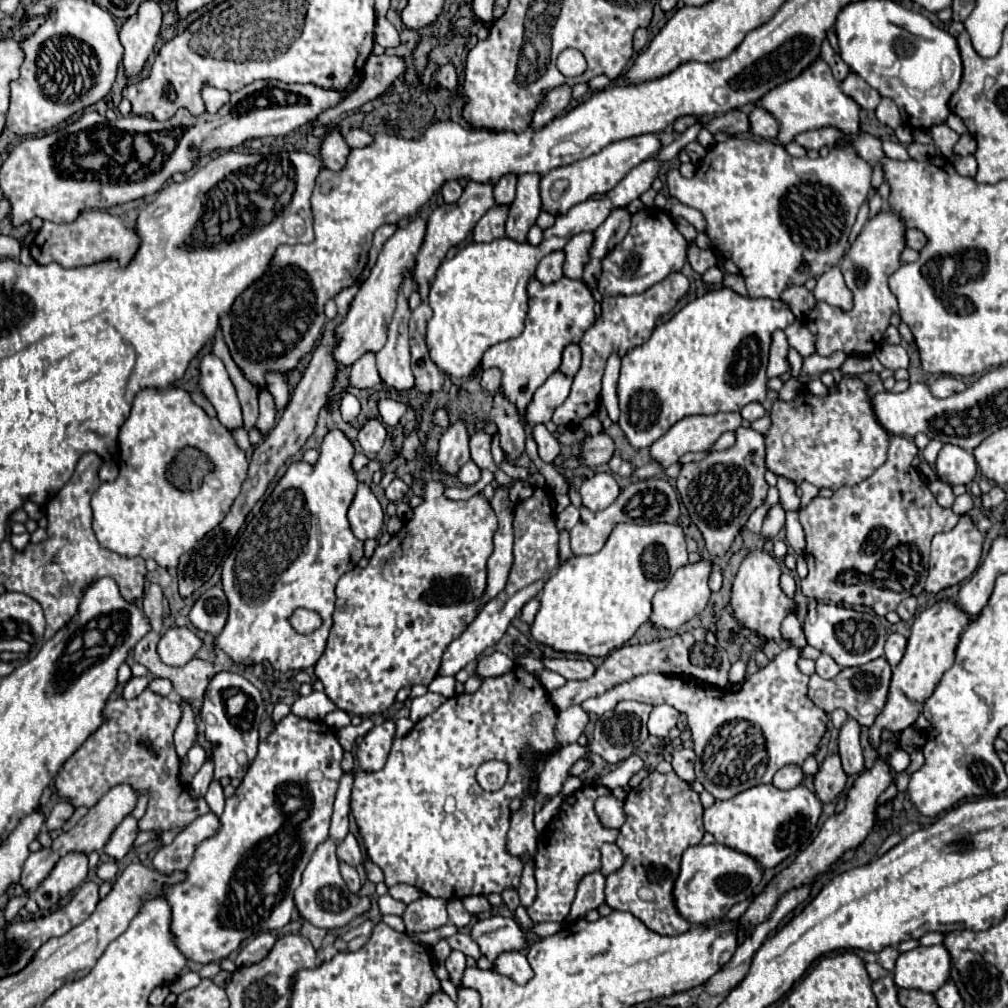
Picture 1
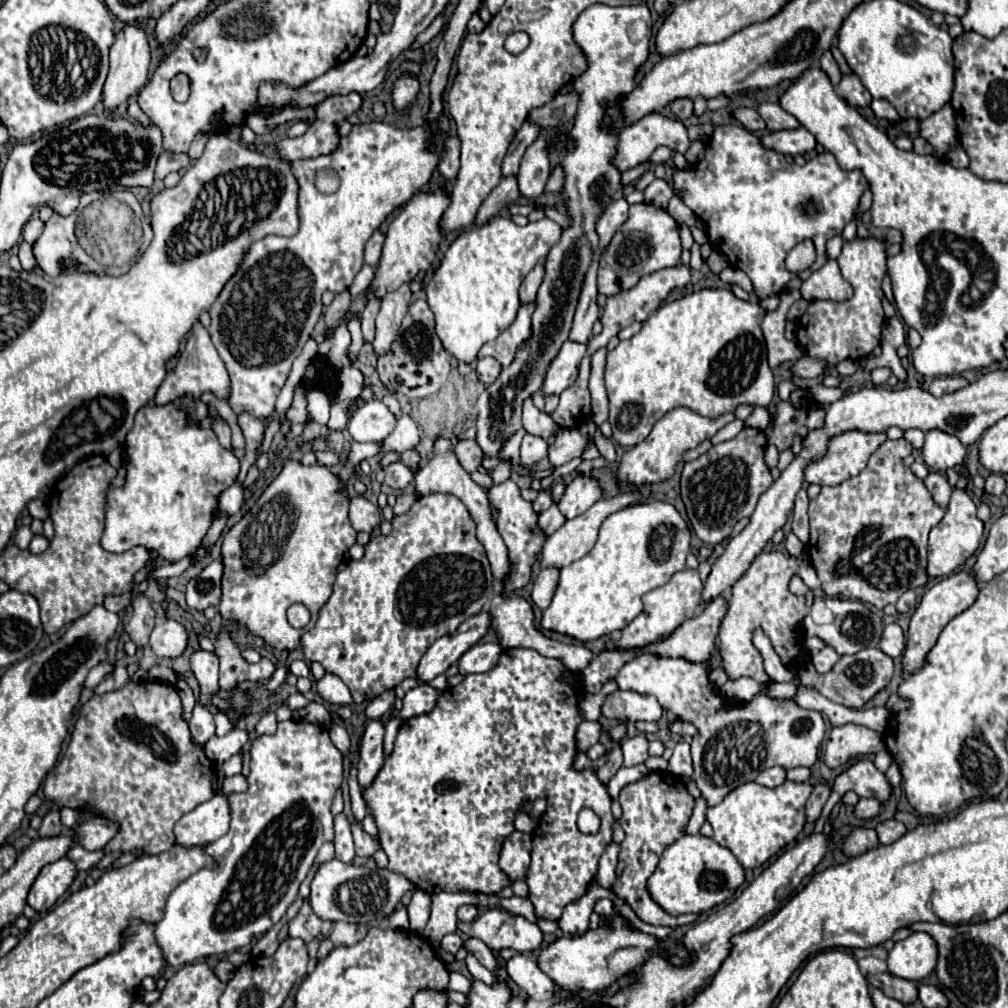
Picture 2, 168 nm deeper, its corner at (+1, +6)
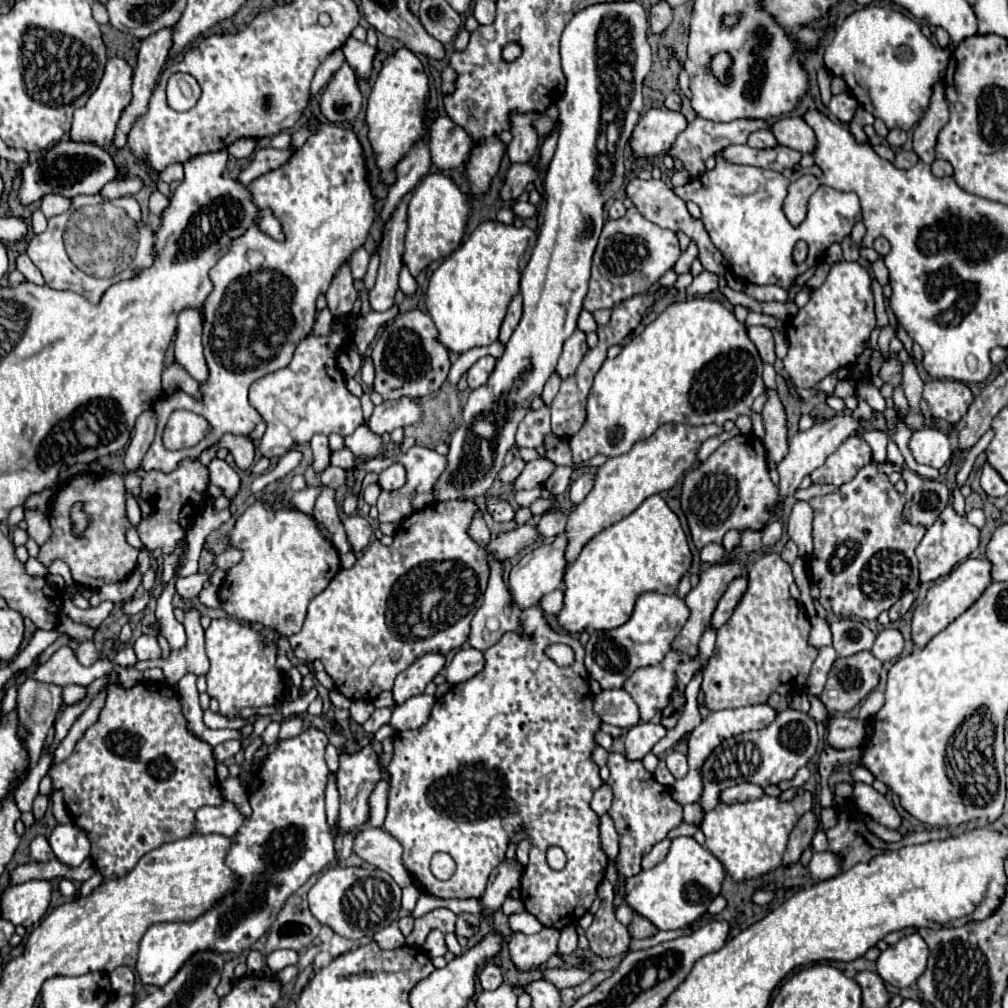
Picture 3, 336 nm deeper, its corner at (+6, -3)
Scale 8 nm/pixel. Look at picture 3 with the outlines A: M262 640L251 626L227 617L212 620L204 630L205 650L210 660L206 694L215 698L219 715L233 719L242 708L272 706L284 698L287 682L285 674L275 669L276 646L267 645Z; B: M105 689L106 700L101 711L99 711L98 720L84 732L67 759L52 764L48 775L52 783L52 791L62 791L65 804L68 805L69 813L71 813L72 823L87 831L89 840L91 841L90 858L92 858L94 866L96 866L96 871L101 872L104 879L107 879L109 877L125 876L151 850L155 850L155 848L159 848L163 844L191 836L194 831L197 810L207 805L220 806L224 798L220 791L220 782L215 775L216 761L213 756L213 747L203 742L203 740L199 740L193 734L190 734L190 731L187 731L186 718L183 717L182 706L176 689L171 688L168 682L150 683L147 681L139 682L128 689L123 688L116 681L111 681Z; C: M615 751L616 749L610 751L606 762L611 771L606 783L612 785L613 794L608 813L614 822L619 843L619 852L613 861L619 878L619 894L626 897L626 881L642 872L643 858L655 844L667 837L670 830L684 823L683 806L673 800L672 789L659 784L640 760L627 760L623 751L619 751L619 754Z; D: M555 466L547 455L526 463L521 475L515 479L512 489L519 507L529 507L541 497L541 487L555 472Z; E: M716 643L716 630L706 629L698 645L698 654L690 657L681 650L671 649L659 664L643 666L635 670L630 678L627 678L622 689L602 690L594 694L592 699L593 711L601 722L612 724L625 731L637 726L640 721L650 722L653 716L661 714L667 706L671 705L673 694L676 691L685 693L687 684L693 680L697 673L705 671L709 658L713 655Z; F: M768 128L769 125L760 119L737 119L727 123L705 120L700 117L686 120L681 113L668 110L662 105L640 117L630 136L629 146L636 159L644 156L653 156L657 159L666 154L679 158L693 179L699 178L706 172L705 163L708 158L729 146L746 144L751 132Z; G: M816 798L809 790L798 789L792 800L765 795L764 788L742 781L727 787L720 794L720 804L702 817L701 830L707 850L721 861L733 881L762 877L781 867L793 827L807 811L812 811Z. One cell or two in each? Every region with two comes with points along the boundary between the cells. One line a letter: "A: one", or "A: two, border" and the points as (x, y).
A: one
B: one
C: one
D: two, border (540, 487), (519, 488), (513, 491)
E: two, border (622, 689), (638, 707), (641, 720)
F: two, border (689, 120), (687, 125), (676, 136), (668, 152), (669, 154)
G: two, border (765, 795), (748, 801), (730, 804), (720, 803)

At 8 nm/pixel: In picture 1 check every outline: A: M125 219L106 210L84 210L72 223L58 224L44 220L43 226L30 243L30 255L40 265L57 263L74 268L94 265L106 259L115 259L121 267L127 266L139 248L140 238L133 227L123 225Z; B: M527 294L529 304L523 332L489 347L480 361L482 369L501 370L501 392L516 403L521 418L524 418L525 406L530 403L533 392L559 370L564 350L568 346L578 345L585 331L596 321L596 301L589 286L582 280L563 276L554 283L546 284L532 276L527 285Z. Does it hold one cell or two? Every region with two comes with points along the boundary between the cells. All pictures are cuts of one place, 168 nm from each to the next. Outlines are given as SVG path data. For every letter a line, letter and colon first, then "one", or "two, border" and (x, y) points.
A: one
B: one

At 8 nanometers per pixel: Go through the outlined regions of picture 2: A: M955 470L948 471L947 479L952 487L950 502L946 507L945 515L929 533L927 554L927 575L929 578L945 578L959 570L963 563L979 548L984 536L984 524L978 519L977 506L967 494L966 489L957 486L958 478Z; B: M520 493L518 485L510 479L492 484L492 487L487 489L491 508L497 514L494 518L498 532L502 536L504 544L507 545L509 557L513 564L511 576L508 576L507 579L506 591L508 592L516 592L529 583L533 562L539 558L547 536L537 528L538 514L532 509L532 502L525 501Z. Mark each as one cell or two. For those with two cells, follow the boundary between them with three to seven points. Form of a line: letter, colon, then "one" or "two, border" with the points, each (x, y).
A: one
B: one

